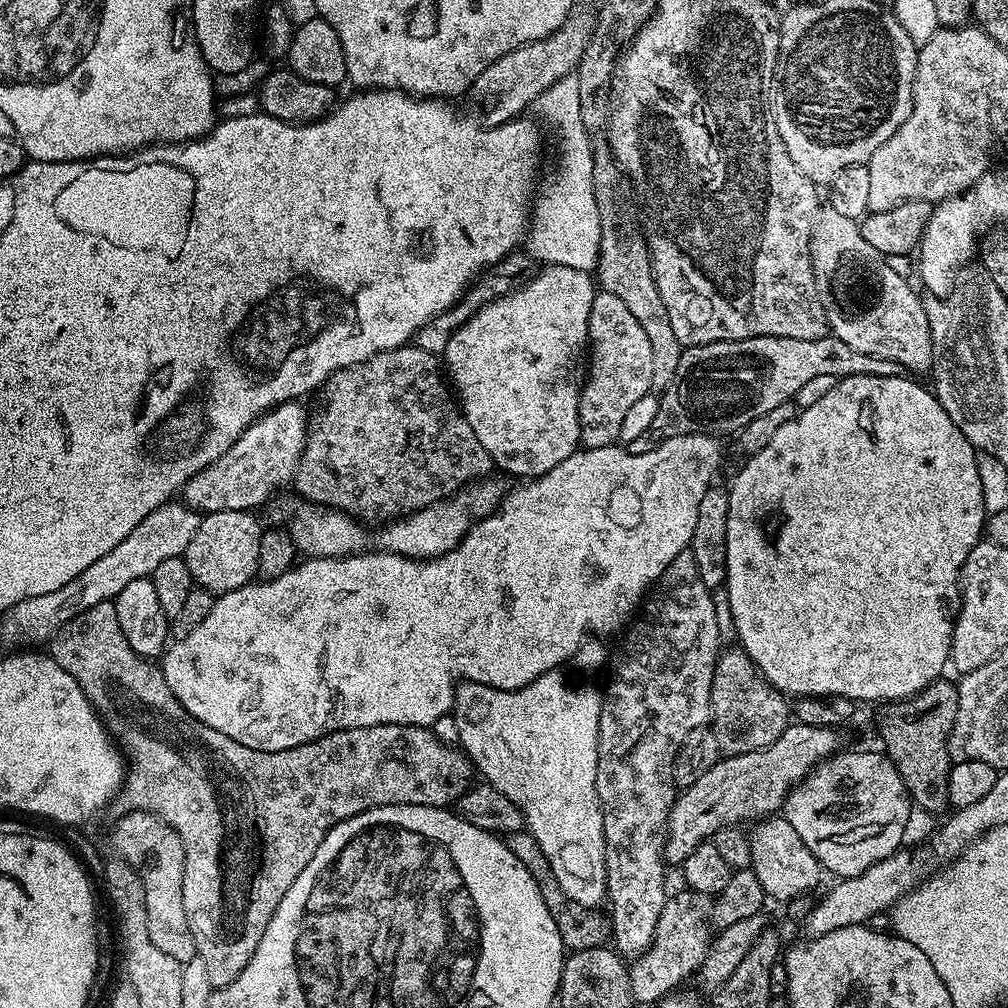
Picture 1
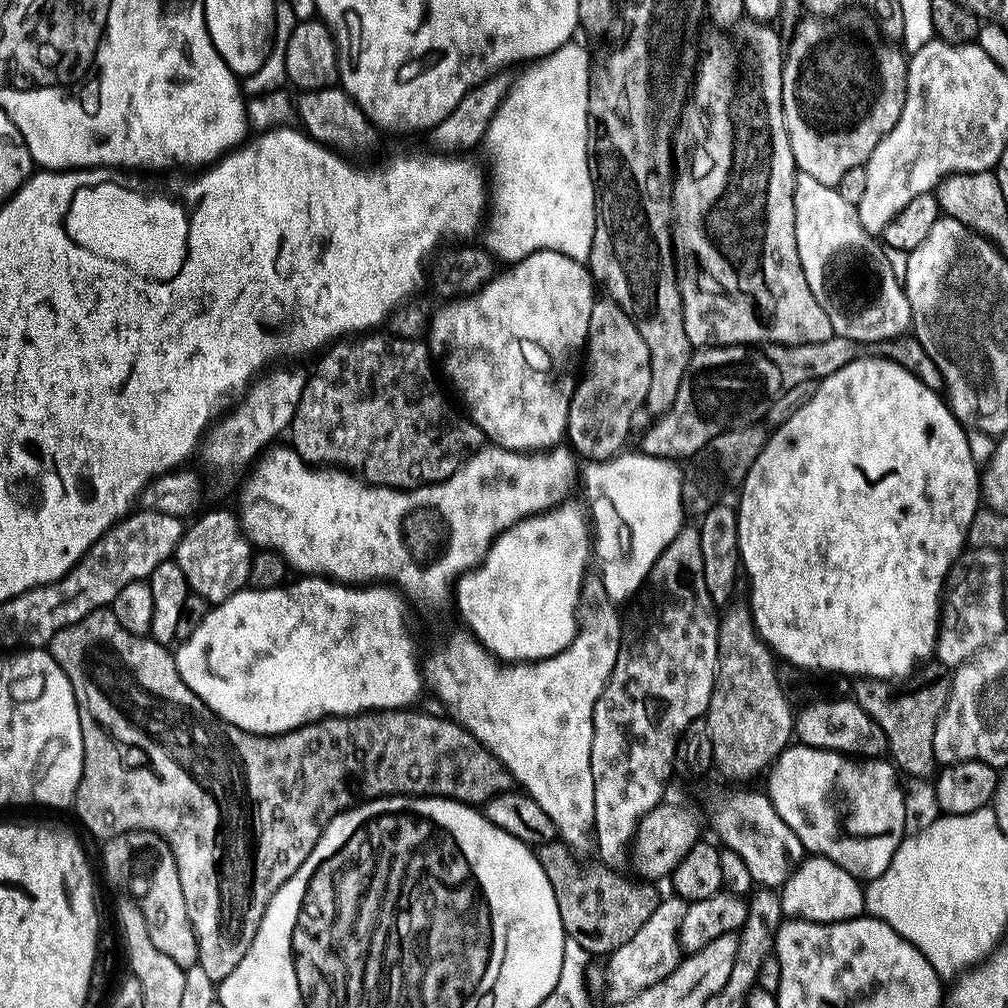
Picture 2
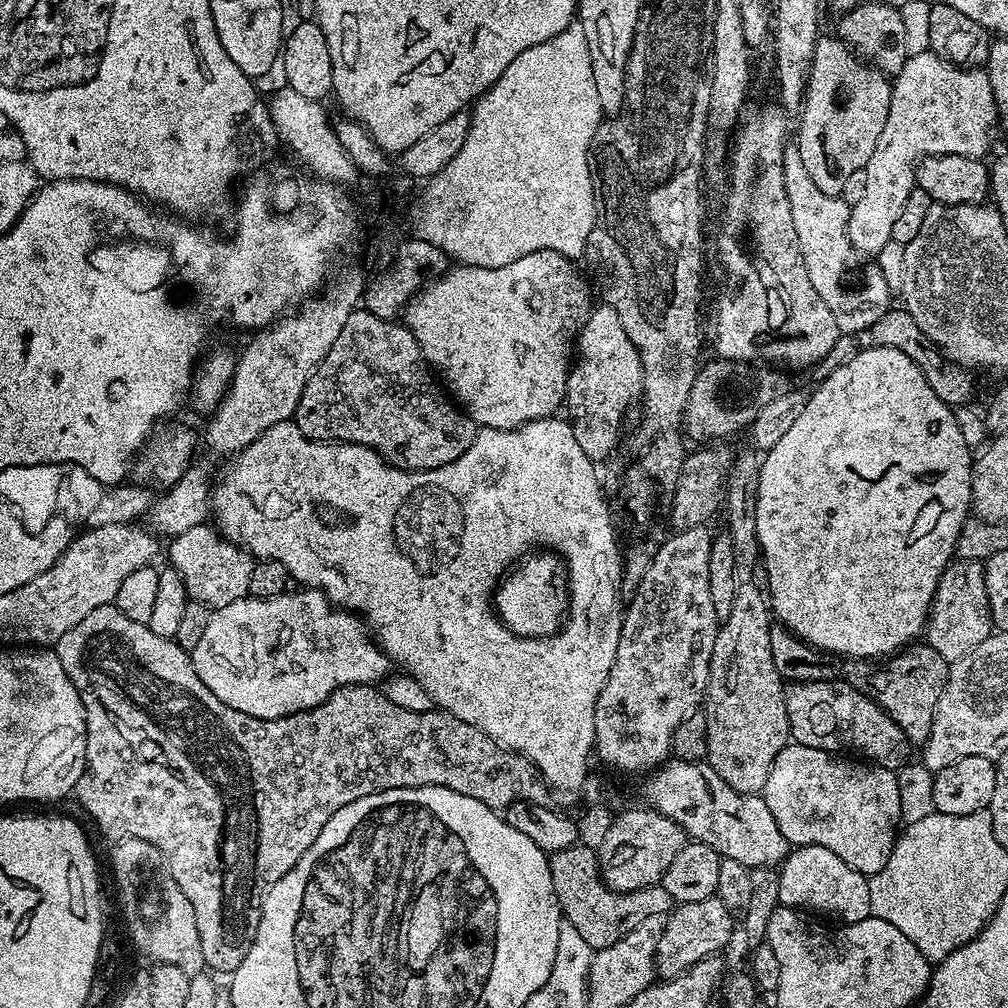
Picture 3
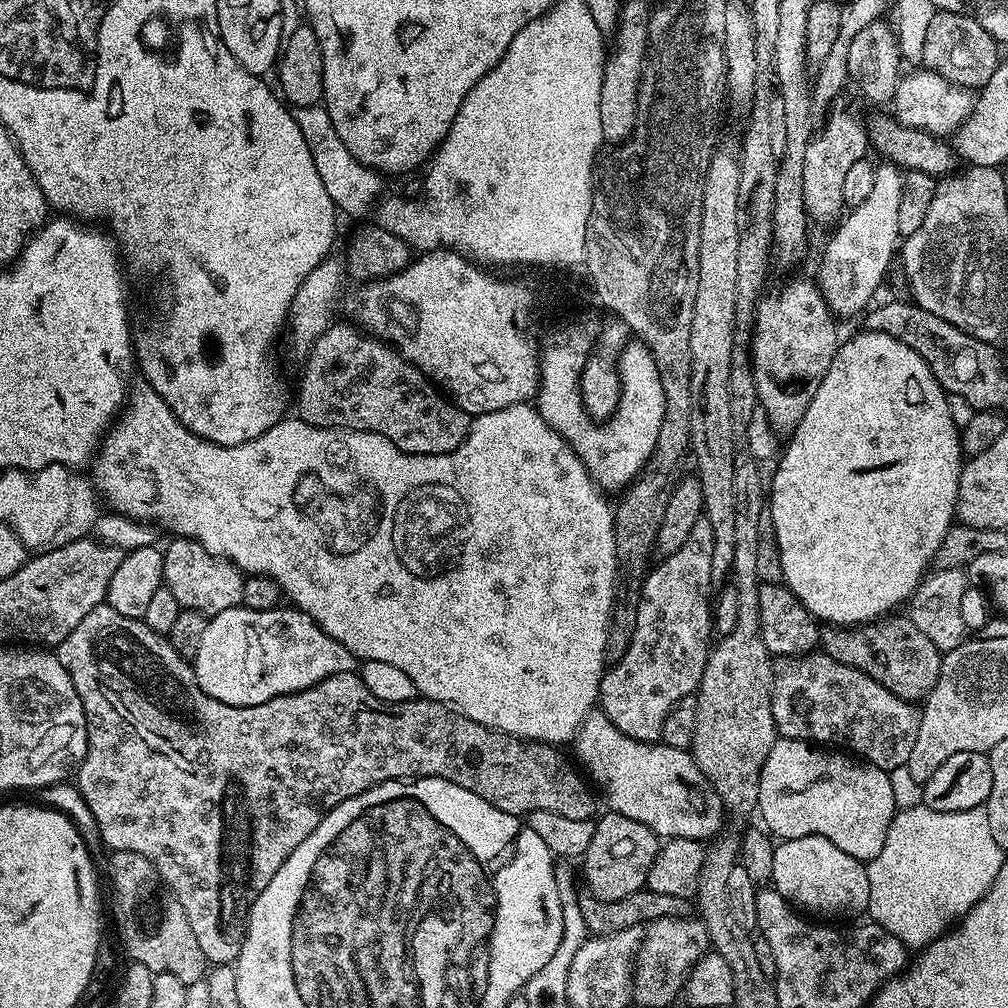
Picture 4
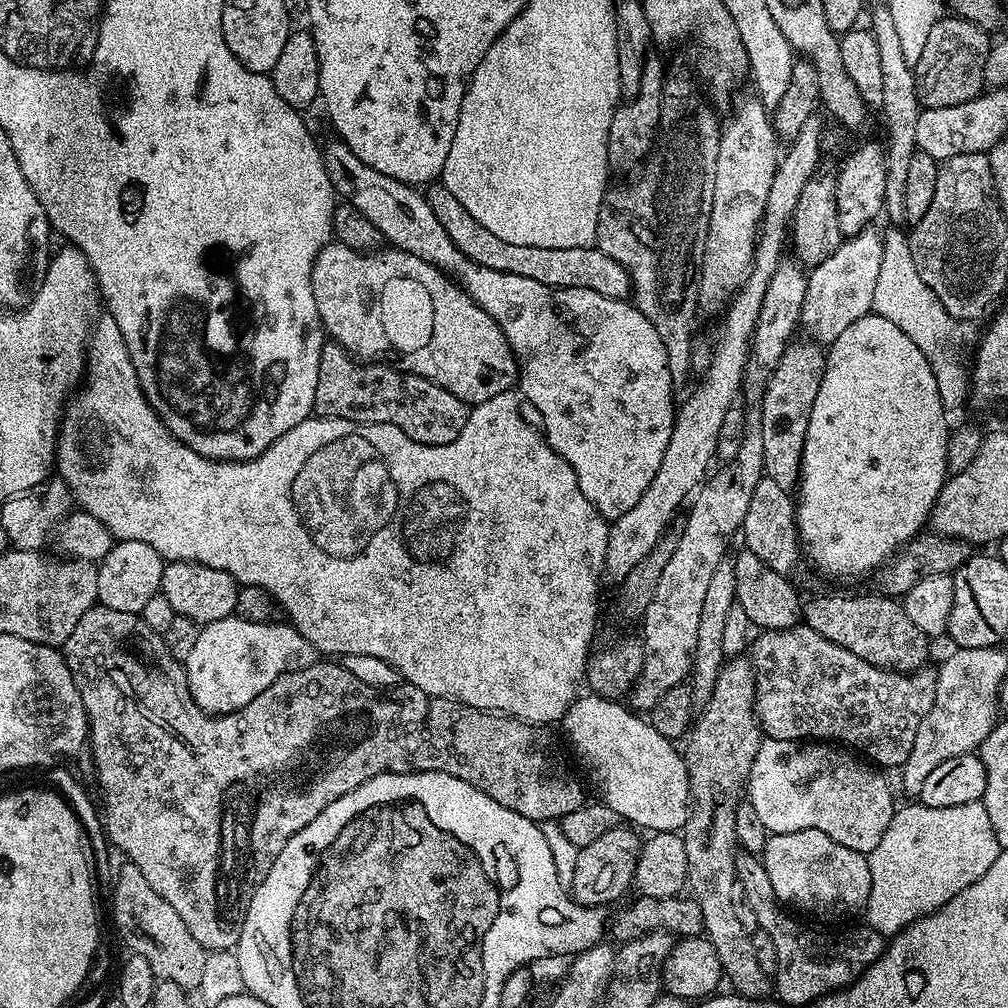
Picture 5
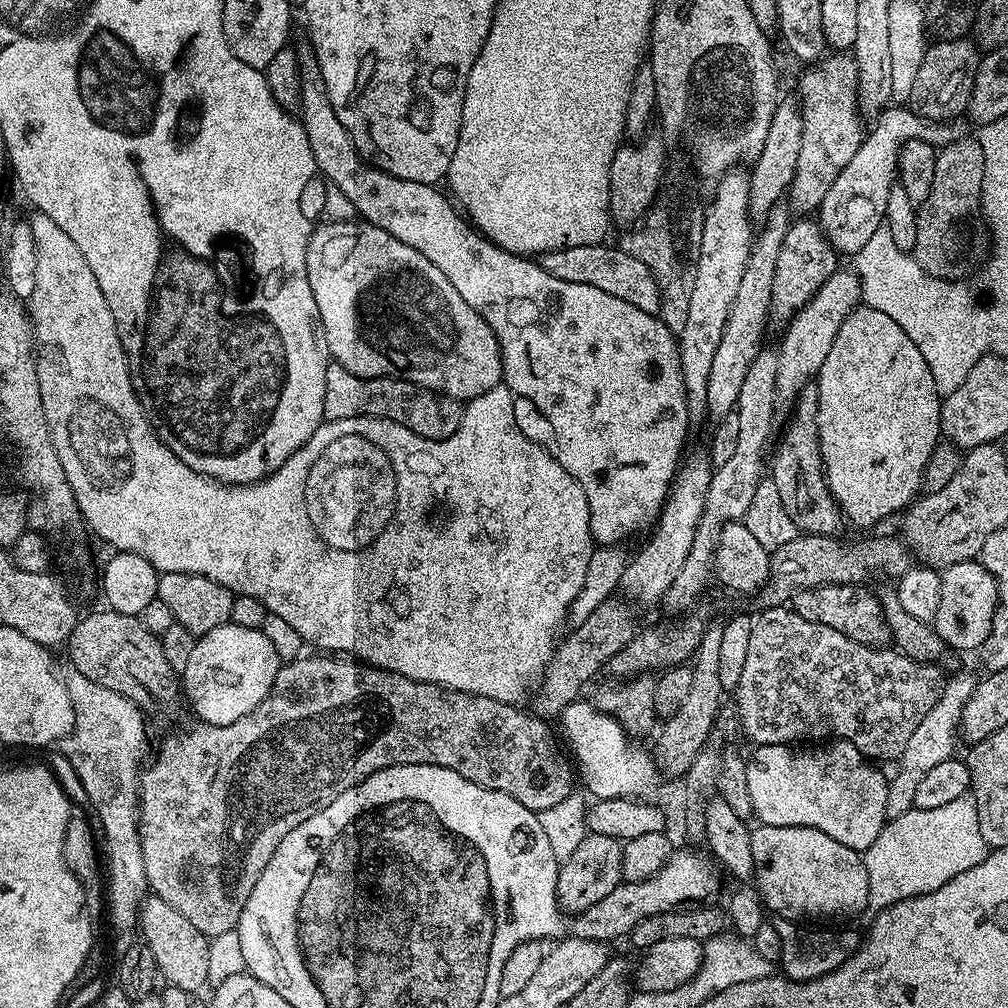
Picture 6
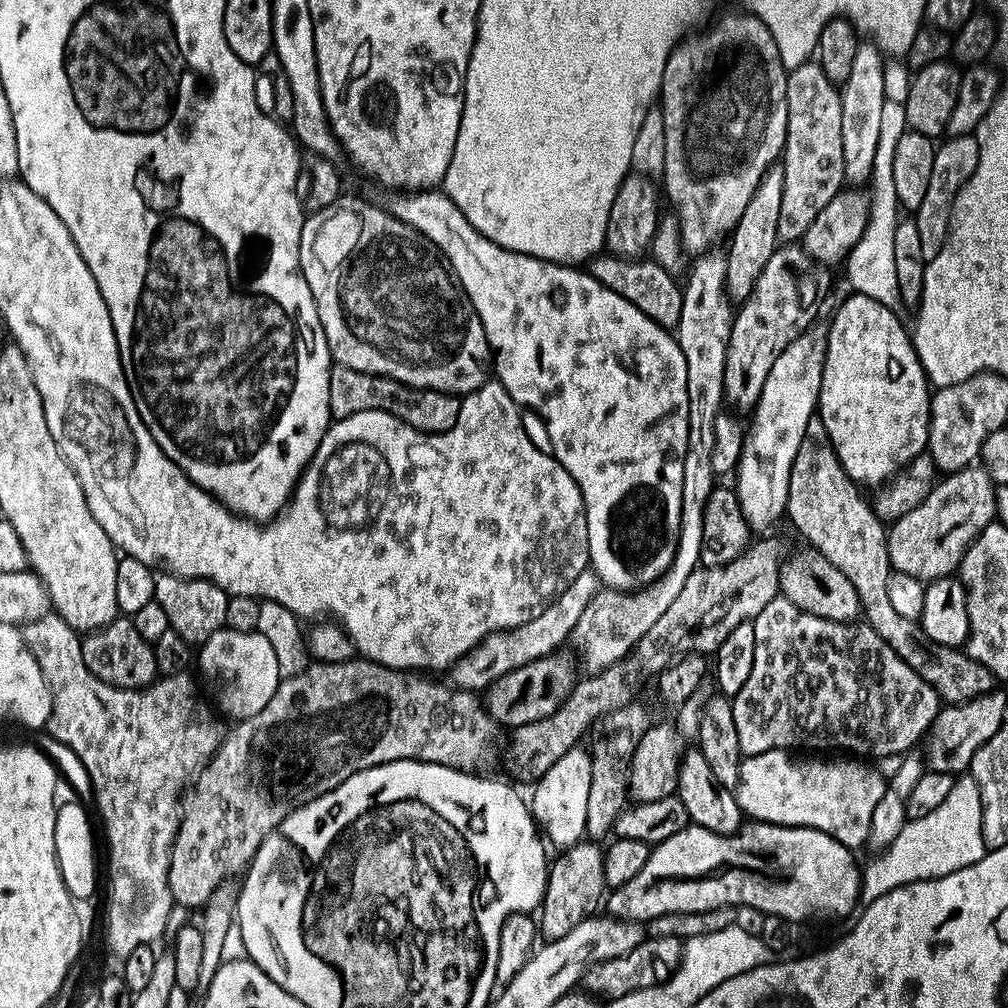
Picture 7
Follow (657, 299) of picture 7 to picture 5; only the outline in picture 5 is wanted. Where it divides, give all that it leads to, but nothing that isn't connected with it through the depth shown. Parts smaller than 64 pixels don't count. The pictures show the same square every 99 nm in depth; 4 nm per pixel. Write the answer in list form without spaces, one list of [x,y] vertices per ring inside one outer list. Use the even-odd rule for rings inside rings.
[[[443,182],[427,185],[423,189],[423,194],[426,202],[430,202],[430,210],[434,210],[434,214],[442,222],[442,228],[446,230],[446,234],[450,234],[450,240],[456,248],[490,270],[519,274],[555,288],[590,289],[616,300],[627,299],[631,295],[632,281],[627,270],[597,246],[540,247],[502,242],[502,238],[490,234],[490,230],[486,230],[482,222],[474,222],[474,218],[470,218],[466,206],[462,206],[462,202],[458,202],[458,198],[454,198],[454,194],[446,190]]]

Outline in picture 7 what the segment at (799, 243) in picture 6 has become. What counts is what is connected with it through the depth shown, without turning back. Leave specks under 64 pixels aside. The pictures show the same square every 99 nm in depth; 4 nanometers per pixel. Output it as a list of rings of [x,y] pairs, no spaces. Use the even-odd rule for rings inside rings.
[[[780,246],[774,254],[770,254],[770,262],[762,266],[762,274],[758,274],[754,290],[739,305],[732,321],[726,350],[724,399],[733,413],[748,414],[755,409],[778,354],[782,354],[782,350],[786,350],[798,334],[817,323],[820,303],[832,288],[832,276],[828,272],[831,271],[816,263],[800,246]]]

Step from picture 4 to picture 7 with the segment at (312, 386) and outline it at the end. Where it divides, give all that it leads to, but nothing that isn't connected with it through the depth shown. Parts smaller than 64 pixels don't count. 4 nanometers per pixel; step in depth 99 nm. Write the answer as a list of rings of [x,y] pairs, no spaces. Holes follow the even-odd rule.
[[[333,363],[330,370],[330,414],[333,420],[350,418],[350,414],[362,414],[362,410],[382,410],[406,422],[406,426],[433,436],[456,425],[460,413],[460,401],[461,397],[453,396],[450,392],[415,388],[389,376],[350,370],[350,366]]]

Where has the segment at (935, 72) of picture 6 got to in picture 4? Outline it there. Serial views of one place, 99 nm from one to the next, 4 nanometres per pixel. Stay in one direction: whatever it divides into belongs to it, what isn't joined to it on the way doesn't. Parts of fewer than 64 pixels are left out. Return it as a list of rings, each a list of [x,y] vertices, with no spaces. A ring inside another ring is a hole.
[[[936,10],[927,27],[922,64],[958,86],[979,90],[986,82],[990,82],[990,74],[994,74],[996,65],[1000,63],[1002,53],[999,51],[1001,49],[995,38],[982,30],[976,17]]]

